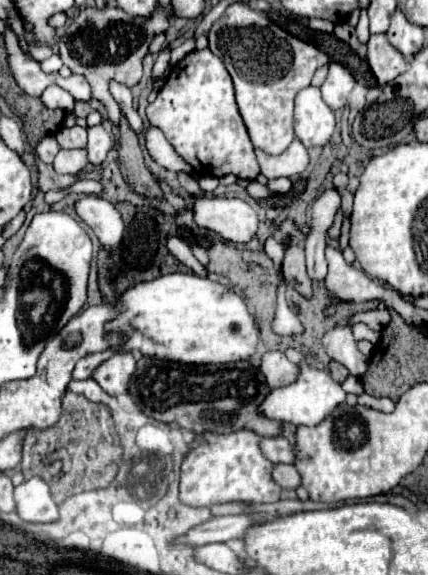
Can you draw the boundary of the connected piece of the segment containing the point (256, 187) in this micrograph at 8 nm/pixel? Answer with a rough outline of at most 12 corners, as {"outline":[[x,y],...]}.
{"outline":[[249,182],[245,190],[251,198],[269,198],[269,188]]}

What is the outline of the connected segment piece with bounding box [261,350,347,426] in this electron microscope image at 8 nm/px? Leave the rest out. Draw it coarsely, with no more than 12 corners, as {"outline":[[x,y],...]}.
{"outline":[[301,352],[297,382],[273,388],[261,414],[295,426],[317,426],[347,392]]}

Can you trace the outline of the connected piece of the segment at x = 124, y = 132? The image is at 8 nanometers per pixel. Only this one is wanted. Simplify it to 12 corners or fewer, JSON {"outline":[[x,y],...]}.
{"outline":[[121,116],[119,164],[129,188],[163,198],[147,170],[135,130]]}

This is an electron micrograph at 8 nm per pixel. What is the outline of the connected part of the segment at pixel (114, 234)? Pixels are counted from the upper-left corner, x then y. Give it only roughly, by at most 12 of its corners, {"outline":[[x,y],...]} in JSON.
{"outline":[[99,196],[75,204],[103,248],[115,252],[125,224],[115,204]]}

